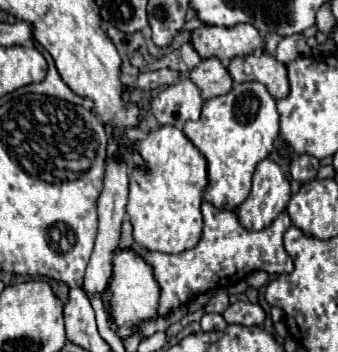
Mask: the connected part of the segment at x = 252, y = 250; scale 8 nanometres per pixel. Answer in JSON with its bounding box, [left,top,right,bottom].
[136,200,294,316]

